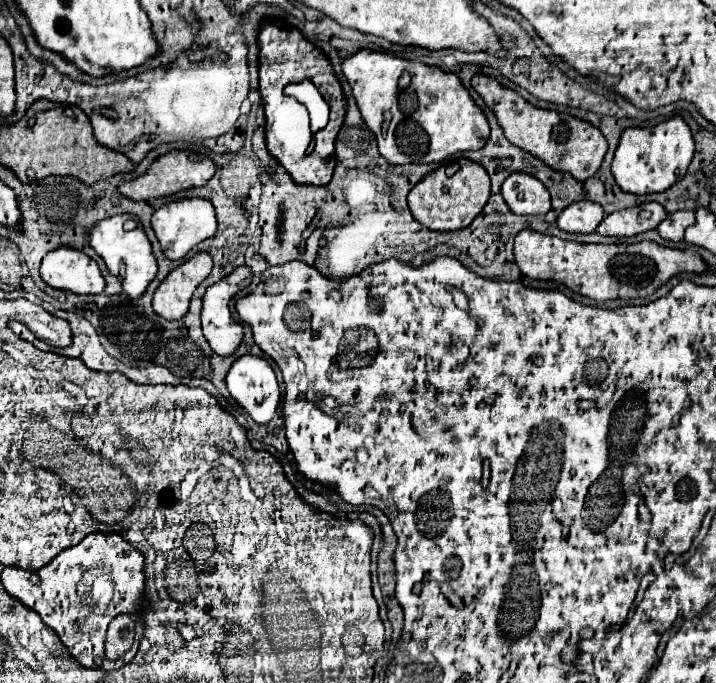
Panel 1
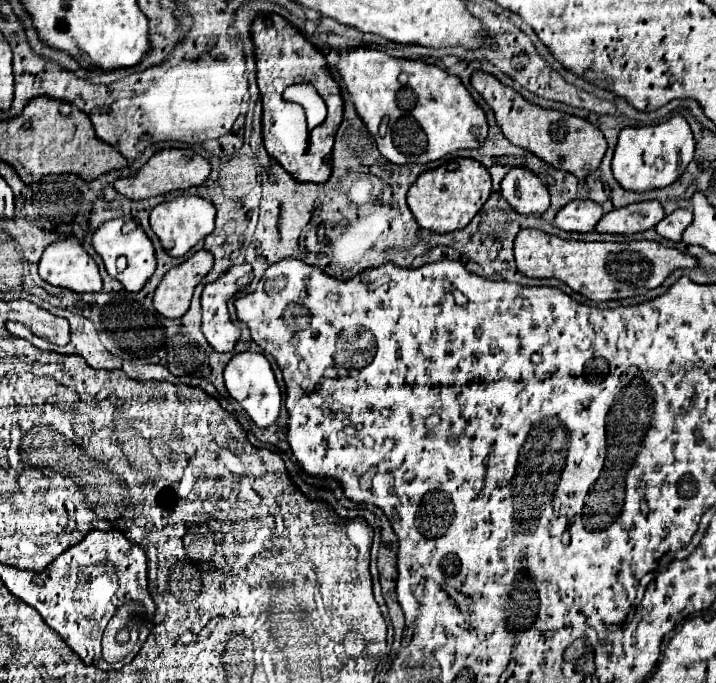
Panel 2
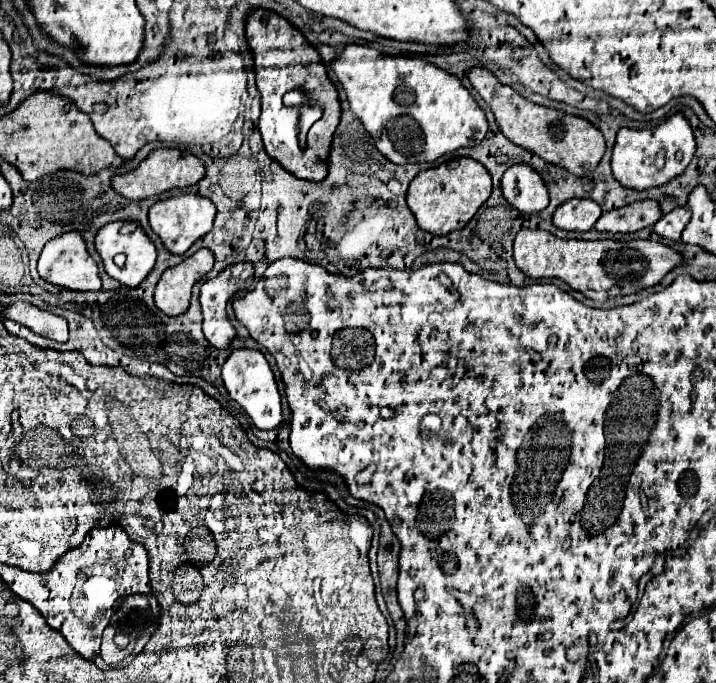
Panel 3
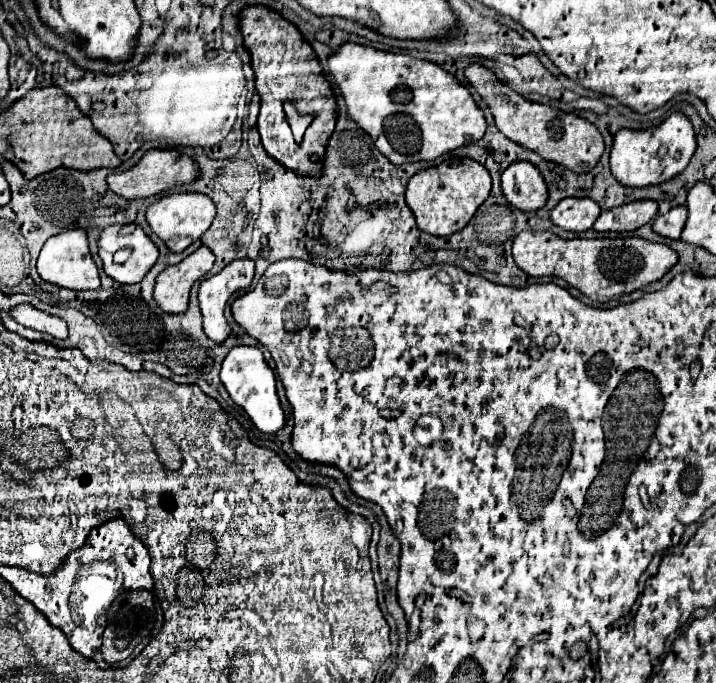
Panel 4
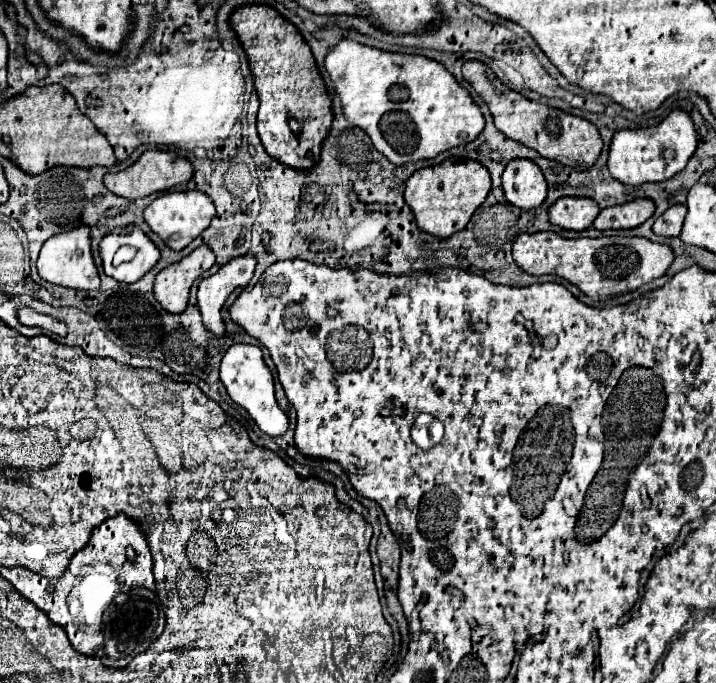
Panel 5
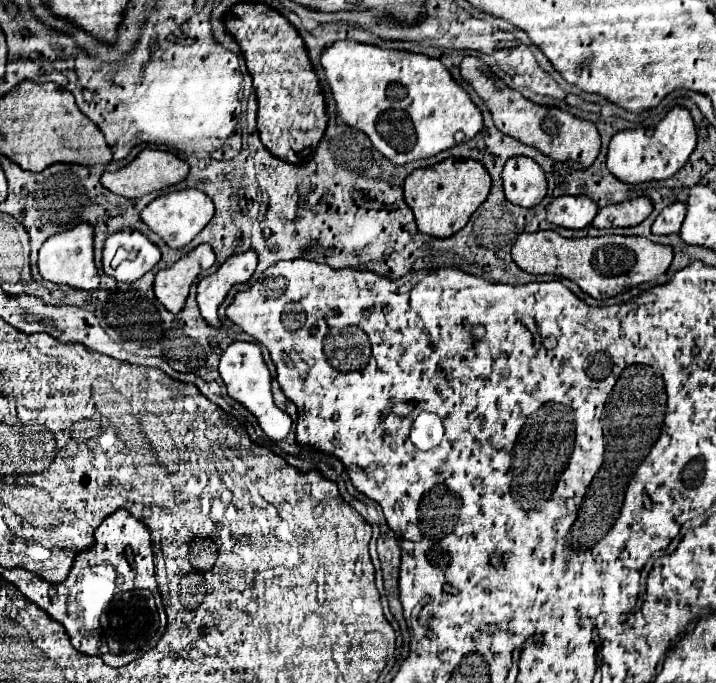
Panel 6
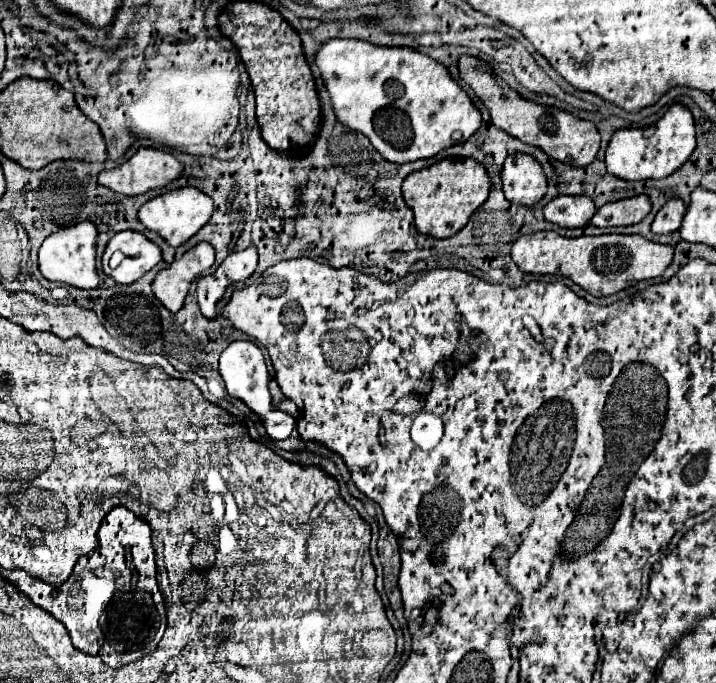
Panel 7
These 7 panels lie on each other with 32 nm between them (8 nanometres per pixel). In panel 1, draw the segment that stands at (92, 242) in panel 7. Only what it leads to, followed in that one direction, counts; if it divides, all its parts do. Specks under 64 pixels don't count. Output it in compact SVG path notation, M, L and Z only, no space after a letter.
M74 248L48 252L42 260L40 274L48 286L74 294L102 294L106 288L98 264Z

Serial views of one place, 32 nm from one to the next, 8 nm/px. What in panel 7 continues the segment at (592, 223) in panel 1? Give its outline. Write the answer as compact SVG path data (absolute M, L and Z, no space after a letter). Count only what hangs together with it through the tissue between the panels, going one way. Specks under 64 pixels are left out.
M558 196L544 206L544 216L548 222L562 228L582 228L596 212L596 206L588 196Z

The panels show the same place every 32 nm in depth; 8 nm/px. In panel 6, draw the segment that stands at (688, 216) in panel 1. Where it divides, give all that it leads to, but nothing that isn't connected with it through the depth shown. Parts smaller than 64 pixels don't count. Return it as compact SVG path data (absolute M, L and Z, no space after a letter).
M670 204L668 208L664 208L664 212L660 212L660 216L656 218L656 222L652 224L652 232L654 234L678 234L682 220L686 216L686 206L680 204Z

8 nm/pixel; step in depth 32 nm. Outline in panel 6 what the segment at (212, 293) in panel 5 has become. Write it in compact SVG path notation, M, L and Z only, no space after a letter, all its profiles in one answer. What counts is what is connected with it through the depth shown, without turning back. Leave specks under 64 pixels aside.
M248 250L244 254L230 256L216 274L206 276L198 284L198 306L202 312L202 318L206 320L208 326L220 328L220 318L218 318L218 308L224 302L226 294L232 290L236 284L246 284L256 268L256 254L254 250Z

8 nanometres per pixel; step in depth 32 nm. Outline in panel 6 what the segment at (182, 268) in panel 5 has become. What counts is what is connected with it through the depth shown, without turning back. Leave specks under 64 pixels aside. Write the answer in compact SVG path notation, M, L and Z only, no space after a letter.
M200 244L190 254L182 256L170 268L156 274L154 294L168 312L178 314L188 298L192 282L214 264L214 250L208 244Z

